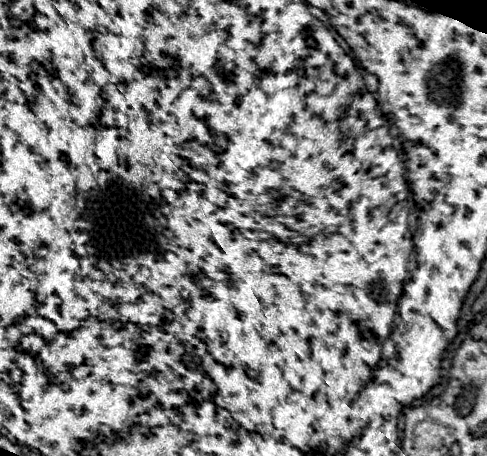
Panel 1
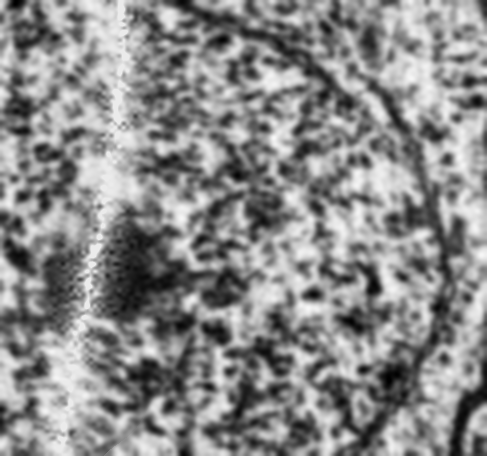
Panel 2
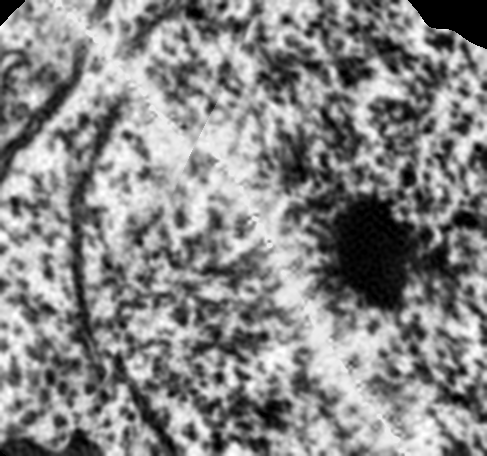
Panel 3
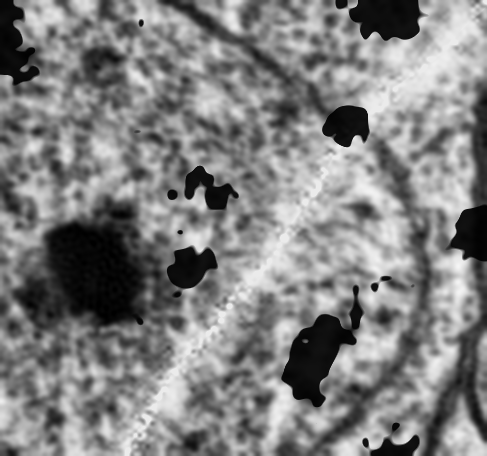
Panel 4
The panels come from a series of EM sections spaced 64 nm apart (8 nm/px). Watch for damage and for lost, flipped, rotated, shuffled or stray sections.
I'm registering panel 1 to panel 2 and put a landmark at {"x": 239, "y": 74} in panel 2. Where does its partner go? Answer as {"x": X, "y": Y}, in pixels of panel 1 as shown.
{"x": 304, "y": 77}

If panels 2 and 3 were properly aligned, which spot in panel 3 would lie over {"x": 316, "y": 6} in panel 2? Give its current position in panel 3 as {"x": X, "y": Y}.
{"x": 56, "y": 414}

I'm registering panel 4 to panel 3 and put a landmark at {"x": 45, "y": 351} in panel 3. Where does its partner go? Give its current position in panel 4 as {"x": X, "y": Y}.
{"x": 350, "y": 53}

